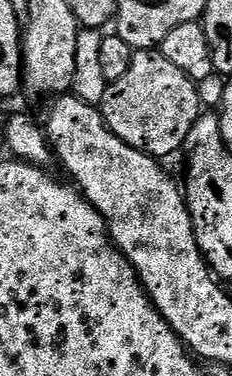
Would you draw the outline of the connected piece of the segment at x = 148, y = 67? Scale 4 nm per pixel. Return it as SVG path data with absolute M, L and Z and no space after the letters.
M137 50L133 56L133 64L129 64L129 72L121 76L121 80L108 85L105 96L101 103L103 118L107 121L107 126L125 144L137 148L141 152L151 155L152 158L167 160L170 154L175 154L184 149L187 145L189 128L199 118L201 113L201 101L199 98L199 87L181 68L169 60L158 50Z

